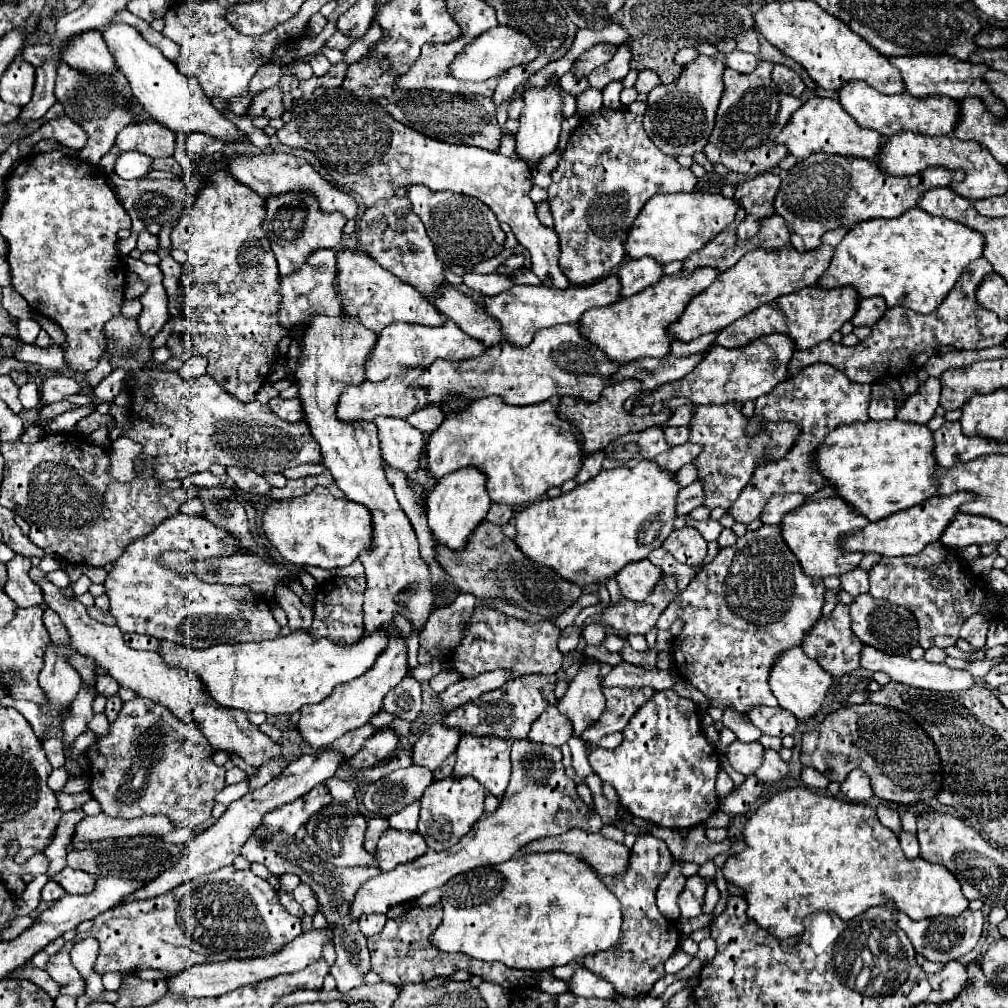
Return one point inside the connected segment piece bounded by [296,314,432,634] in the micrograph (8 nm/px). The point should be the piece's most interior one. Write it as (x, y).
(333, 349)

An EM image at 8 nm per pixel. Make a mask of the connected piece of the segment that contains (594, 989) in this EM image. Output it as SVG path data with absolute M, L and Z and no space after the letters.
M580 966L580 968L574 972L574 976L572 976L572 980L570 980L570 988L568 988L568 990L570 990L570 992L574 992L574 994L578 994L578 996L586 998L616 997L616 990L612 984L604 980L604 978L600 978L600 976L596 976L596 974L592 974L592 972L590 972L590 970L586 970L584 966Z

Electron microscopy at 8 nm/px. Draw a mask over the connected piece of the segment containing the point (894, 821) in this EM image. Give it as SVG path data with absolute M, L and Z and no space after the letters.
M880 804L880 806L876 808L876 812L878 812L878 820L880 820L884 826L888 826L890 830L894 830L894 832L898 834L898 830L902 828L898 812L892 810L892 808L888 808L888 806L884 806L884 804Z

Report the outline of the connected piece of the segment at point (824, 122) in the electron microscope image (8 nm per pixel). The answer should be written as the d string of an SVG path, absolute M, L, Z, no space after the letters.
M814 96L792 114L790 122L778 134L778 142L782 142L788 148L788 152L800 160L808 158L814 152L828 152L828 154L842 154L842 156L858 156L858 158L876 160L884 138L882 138L882 134L878 134L874 130L862 130L854 122L854 118L850 118L850 114L842 108L842 104L838 100Z

